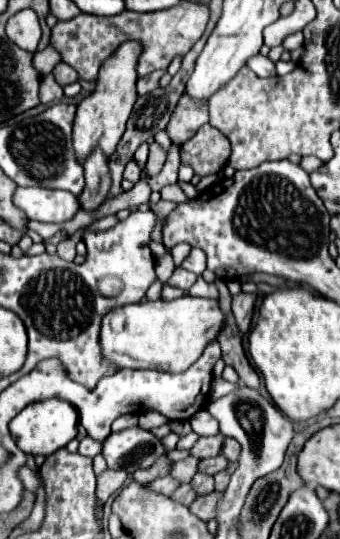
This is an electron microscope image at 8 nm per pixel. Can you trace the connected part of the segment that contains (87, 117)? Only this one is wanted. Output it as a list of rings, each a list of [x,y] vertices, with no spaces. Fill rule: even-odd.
[[[134,41],[122,43],[110,59],[100,69],[98,81],[96,81],[96,91],[88,95],[86,99],[80,101],[76,119],[74,119],[74,131],[72,131],[72,145],[74,145],[74,155],[84,165],[86,157],[100,147],[106,157],[112,157],[116,151],[116,145],[120,137],[124,135],[124,125],[128,121],[128,115],[132,111],[132,105],[136,101],[136,61],[140,55],[140,45]]]

